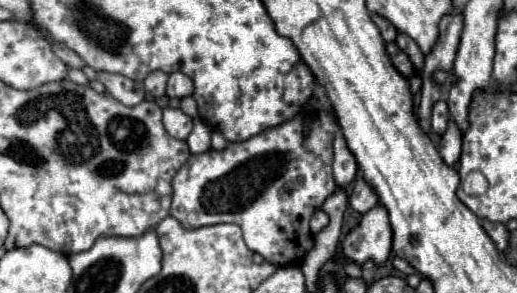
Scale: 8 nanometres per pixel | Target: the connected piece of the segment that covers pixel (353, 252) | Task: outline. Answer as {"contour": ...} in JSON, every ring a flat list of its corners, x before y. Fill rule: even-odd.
{"contour":[[377,204,375,208,365,212,359,226,345,236,343,254,357,264,373,260,379,266,389,258,391,244,393,230,389,226,387,208]]}

